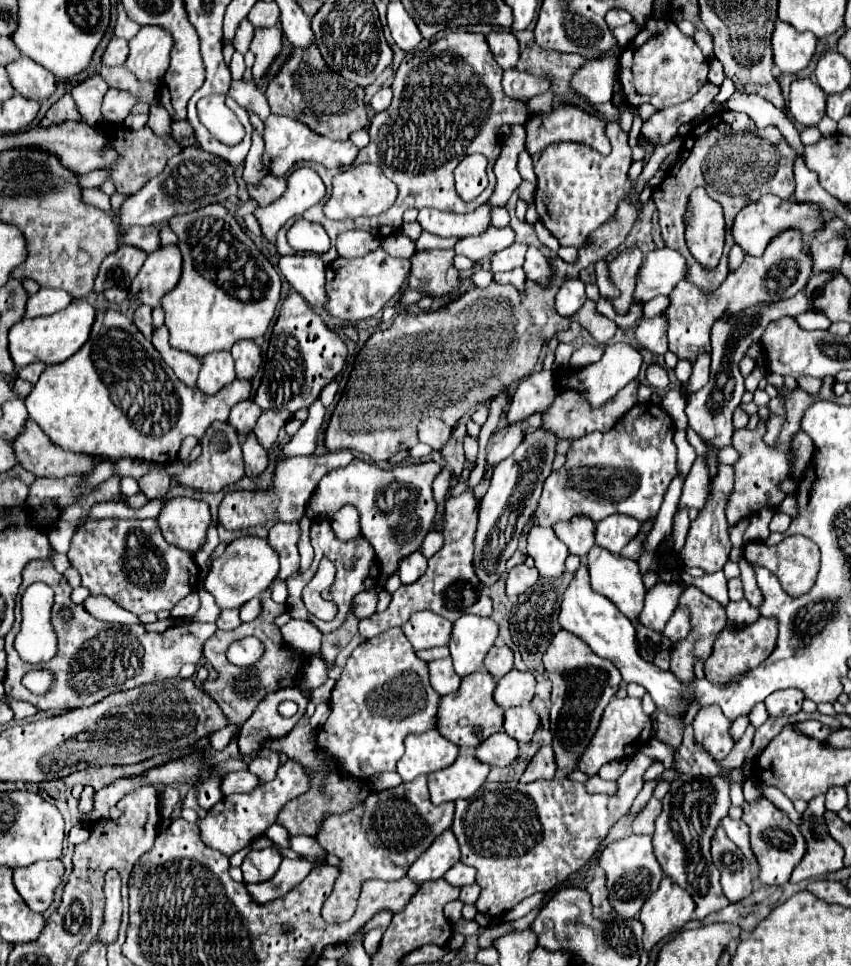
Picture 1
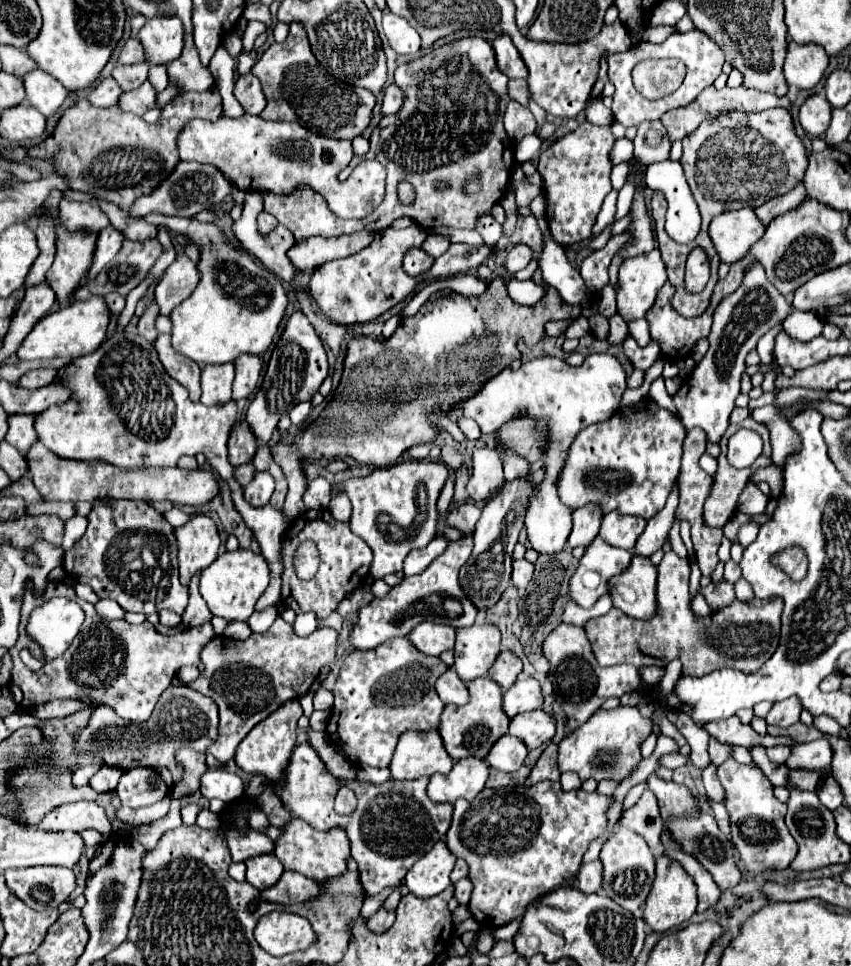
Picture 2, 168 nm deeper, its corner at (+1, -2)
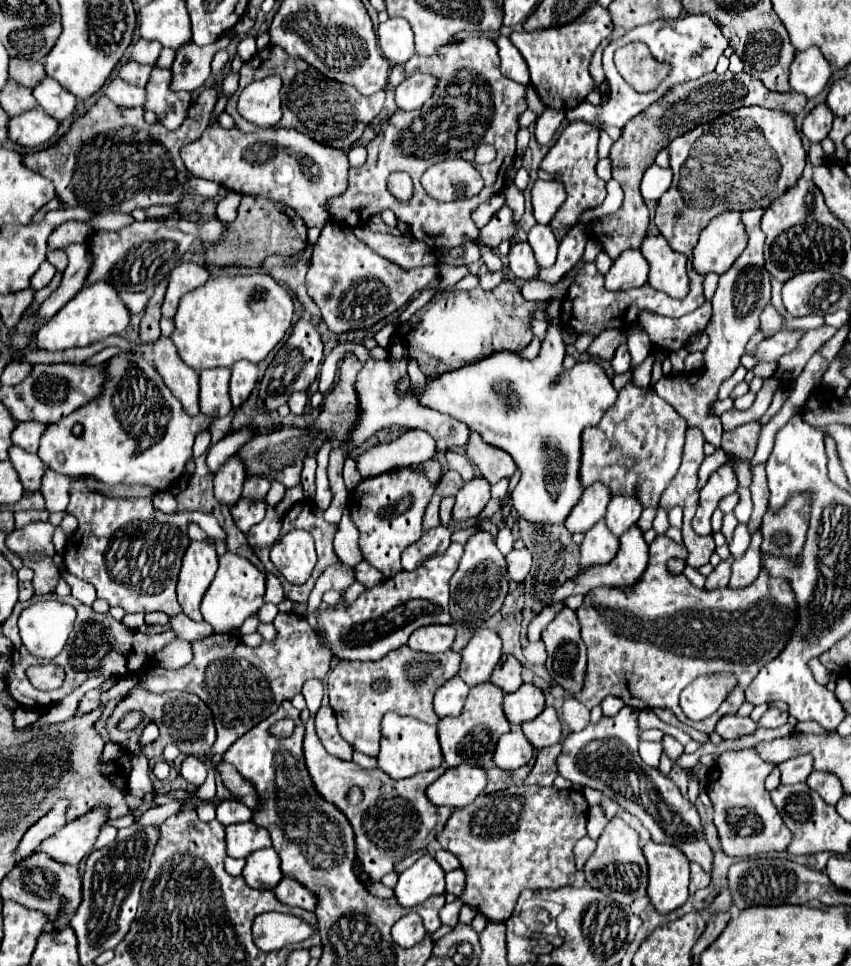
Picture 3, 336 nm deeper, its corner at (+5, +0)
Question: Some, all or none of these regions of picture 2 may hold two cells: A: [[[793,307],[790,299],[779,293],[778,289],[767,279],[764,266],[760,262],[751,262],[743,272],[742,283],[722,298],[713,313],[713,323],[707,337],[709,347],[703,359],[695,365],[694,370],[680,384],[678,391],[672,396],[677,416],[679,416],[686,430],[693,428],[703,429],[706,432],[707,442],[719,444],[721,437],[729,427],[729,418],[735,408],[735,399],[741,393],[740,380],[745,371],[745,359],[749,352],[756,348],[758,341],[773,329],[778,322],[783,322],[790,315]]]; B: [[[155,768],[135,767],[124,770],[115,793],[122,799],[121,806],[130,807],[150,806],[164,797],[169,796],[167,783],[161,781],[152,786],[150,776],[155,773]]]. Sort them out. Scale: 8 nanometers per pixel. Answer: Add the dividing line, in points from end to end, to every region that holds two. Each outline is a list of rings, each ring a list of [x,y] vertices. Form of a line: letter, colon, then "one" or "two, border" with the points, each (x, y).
A: one
B: one

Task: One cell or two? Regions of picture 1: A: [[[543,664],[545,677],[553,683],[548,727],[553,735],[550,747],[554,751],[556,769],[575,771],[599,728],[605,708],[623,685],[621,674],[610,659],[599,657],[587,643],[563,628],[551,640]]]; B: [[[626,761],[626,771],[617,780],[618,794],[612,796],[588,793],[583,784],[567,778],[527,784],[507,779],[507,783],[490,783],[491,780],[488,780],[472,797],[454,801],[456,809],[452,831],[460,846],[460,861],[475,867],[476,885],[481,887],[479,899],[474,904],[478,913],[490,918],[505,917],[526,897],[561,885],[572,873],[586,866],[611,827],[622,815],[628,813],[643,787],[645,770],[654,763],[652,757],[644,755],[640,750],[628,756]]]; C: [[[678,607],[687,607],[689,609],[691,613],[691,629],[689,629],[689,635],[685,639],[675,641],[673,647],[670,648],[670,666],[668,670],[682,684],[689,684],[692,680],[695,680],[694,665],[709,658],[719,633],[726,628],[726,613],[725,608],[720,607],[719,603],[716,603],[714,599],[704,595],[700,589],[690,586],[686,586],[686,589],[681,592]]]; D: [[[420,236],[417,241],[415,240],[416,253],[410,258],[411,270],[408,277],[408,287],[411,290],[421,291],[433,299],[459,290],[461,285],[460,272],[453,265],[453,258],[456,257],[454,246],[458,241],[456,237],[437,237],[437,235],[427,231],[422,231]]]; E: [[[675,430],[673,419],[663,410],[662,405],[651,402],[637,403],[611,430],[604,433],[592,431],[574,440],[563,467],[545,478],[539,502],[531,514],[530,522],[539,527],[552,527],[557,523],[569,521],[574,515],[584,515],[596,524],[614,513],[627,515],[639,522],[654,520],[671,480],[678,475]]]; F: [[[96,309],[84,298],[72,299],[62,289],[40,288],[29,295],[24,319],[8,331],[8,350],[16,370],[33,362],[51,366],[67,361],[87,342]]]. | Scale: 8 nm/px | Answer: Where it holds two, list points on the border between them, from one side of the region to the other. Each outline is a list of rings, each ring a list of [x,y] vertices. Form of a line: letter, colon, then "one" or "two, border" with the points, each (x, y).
A: one
B: one
C: one
D: two, border (453, 249), (435, 248), (416, 252)
E: one
F: two, border (73, 299), (51, 314), (24, 318)

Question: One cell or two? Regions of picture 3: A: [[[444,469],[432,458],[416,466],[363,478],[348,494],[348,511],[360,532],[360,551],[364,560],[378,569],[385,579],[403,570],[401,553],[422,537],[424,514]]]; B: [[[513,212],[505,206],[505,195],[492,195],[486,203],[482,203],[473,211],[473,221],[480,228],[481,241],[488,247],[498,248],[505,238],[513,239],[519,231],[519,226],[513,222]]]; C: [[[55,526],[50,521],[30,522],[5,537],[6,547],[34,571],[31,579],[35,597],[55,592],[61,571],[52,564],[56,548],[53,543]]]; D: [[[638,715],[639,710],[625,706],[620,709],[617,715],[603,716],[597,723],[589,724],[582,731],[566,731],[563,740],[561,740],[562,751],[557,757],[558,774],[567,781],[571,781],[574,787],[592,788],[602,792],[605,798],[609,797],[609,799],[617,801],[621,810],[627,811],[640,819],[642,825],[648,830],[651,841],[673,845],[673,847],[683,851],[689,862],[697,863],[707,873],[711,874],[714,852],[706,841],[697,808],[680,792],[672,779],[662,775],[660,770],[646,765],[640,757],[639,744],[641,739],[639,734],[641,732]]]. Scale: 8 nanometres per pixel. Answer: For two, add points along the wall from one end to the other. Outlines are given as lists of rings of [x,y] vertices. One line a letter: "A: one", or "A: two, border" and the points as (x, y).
A: two, border (412, 467), (424, 474), (436, 483)
B: two, border (504, 206), (491, 217), (480, 228)
C: one
D: one

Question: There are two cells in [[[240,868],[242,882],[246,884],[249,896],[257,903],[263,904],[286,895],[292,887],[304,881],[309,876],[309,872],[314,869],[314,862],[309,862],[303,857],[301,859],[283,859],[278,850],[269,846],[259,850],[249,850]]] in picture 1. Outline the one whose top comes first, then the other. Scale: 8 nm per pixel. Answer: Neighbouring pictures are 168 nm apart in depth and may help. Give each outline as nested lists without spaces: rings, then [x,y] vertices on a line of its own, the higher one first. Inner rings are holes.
[[[273,846],[259,850],[249,850],[240,865],[242,872],[242,882],[261,883],[271,879],[275,875],[282,857]]]
[[[303,857],[301,859],[283,859],[271,879],[261,883],[246,883],[249,896],[263,904],[273,901],[278,897],[286,895],[288,891],[309,876],[314,869],[314,862],[309,862]]]

